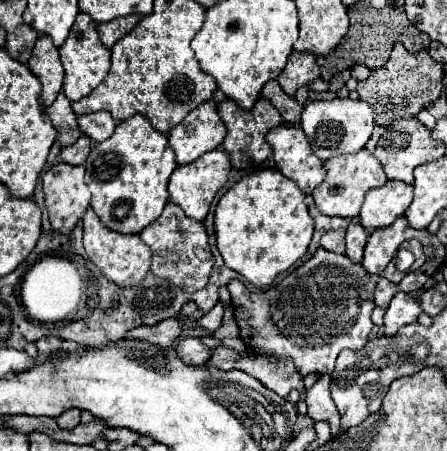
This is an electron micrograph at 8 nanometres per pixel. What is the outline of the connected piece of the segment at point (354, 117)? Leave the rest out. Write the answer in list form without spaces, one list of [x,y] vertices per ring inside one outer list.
[[[333,99],[333,101],[311,101],[303,107],[301,127],[307,135],[311,151],[317,153],[321,161],[327,161],[337,155],[349,155],[361,151],[373,133],[373,111],[363,101]]]

